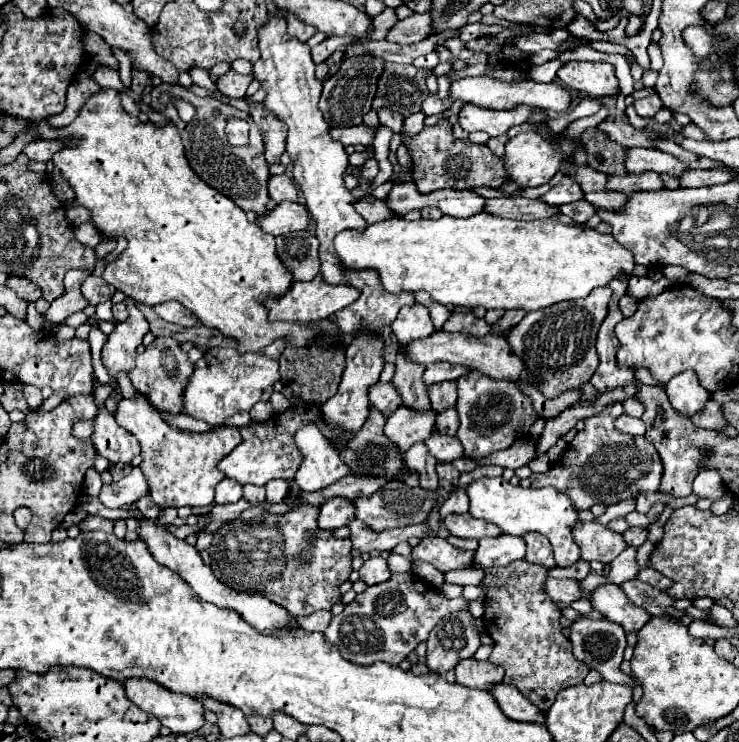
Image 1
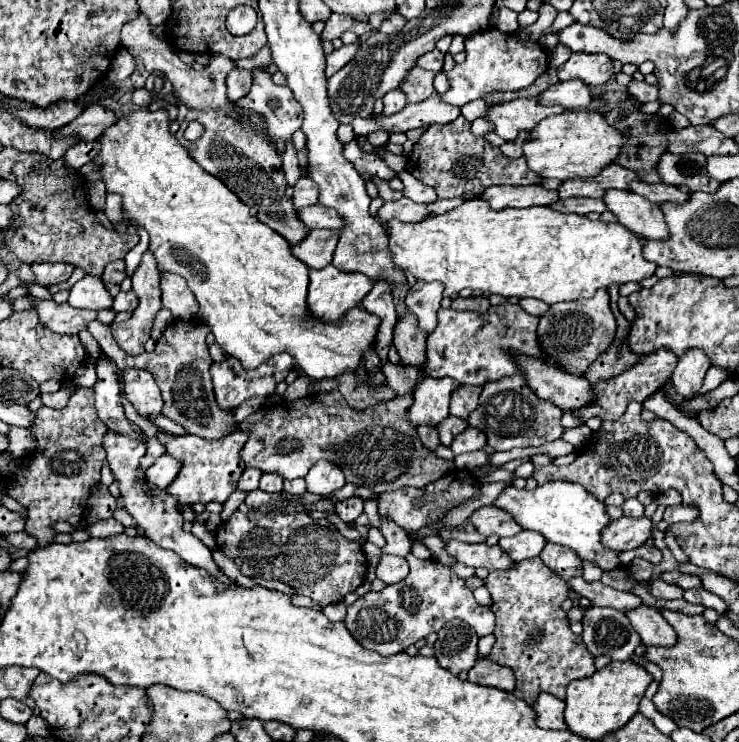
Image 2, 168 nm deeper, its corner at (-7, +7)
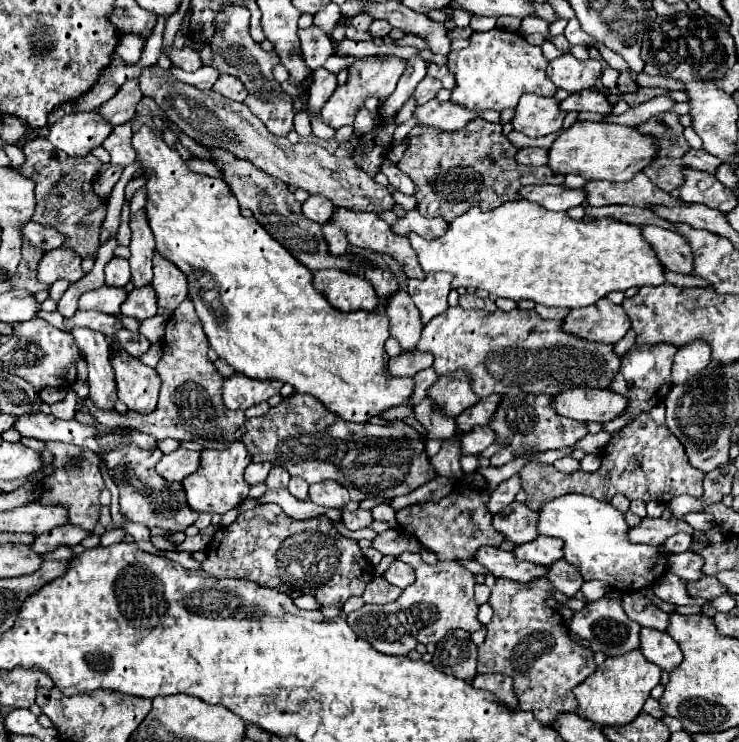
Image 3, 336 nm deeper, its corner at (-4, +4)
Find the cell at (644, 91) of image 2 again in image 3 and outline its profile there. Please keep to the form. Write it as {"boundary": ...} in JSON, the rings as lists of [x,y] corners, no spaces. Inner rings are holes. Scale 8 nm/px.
{"boundary":[[[620,73],[620,77],[618,77],[618,89],[620,89],[622,93],[634,93],[634,91],[638,89],[638,85],[636,85],[634,79],[630,77],[630,73]]]}

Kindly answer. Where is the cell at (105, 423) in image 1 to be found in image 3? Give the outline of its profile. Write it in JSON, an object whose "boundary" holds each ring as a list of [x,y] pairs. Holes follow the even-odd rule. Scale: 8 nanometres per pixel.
{"boundary":[[[74,327],[70,331],[84,359],[88,361],[88,385],[90,399],[100,409],[112,409],[118,401],[114,371],[110,365],[110,349],[108,339],[100,331],[88,331],[86,327]]]}

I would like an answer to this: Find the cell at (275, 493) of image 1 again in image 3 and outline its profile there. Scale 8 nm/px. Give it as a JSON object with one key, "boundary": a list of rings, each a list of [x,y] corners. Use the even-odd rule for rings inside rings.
{"boundary":[[[292,477],[290,479],[290,485],[288,485],[288,489],[290,489],[290,493],[296,497],[296,499],[308,499],[308,483],[304,483],[304,479],[300,479],[300,477]]]}

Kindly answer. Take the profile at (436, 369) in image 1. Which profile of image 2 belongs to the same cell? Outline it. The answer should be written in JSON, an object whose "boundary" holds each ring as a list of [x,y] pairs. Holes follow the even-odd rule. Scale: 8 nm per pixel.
{"boundary":[[[503,302],[491,306],[485,316],[477,312],[457,312],[453,308],[439,310],[439,324],[427,336],[427,376],[449,376],[459,384],[483,386],[487,380],[499,380],[519,372],[517,364],[507,356],[507,350],[545,360],[537,344],[537,316],[527,314],[519,304]]]}

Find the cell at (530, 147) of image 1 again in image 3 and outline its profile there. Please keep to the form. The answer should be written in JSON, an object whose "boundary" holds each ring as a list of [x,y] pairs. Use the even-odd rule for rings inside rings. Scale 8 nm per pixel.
{"boundary":[[[576,121],[570,129],[566,129],[550,147],[548,167],[554,173],[574,173],[586,179],[606,179],[606,181],[628,181],[644,167],[648,167],[660,147],[652,135],[644,135],[634,127],[614,125],[614,123],[592,123],[592,121]]]}

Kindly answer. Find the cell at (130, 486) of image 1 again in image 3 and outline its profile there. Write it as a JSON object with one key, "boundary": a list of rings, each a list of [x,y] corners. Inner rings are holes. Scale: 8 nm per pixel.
{"boundary":[[[180,447],[160,459],[156,465],[158,473],[168,481],[182,481],[186,475],[194,473],[200,467],[200,451],[188,451]]]}

